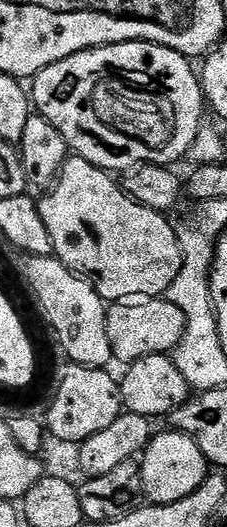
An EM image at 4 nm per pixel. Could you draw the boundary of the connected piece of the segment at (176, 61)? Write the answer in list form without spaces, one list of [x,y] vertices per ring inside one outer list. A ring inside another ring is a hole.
[[[126,41],[120,45],[103,45],[99,49],[87,49],[77,55],[69,55],[69,59],[61,59],[61,63],[53,63],[53,67],[45,67],[33,78],[29,85],[29,96],[37,110],[38,116],[49,119],[61,135],[65,135],[65,143],[68,150],[74,156],[83,157],[89,163],[108,171],[126,171],[134,169],[137,165],[166,165],[174,166],[174,161],[186,158],[191,152],[193,143],[197,139],[203,121],[203,109],[205,113],[205,102],[203,100],[203,86],[200,74],[197,72],[188,58],[183,57],[177,51],[173,51],[164,45],[156,45],[154,41]]]

